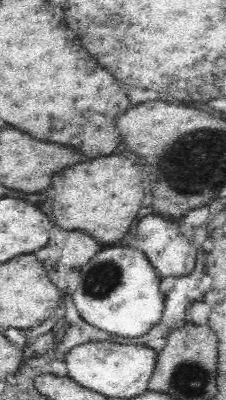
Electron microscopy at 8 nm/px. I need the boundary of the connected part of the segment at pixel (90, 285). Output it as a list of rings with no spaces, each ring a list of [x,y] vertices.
[[[114,246],[100,250],[79,269],[79,276],[80,283],[71,299],[80,317],[92,327],[108,334],[136,338],[162,320],[165,293],[160,288],[161,277],[140,249]]]

